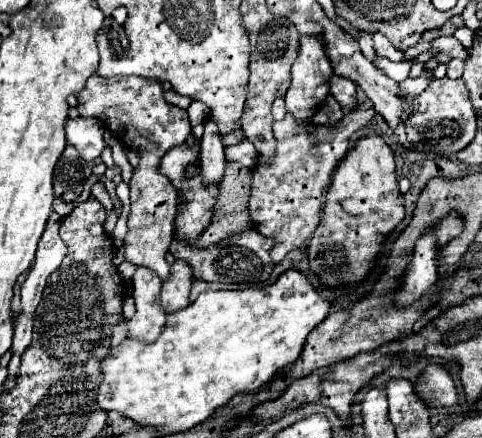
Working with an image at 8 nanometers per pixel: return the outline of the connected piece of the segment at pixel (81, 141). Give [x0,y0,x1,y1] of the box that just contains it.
[65,117,105,163]

